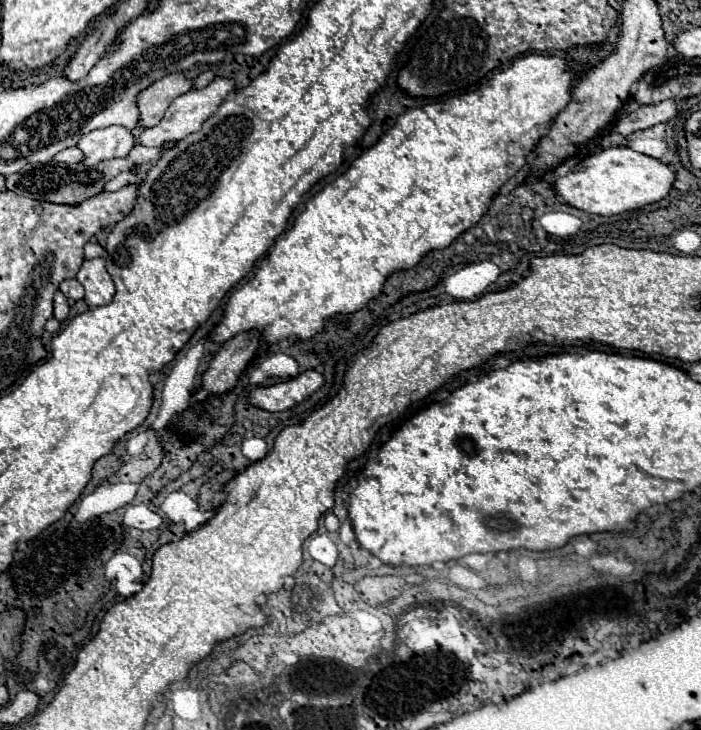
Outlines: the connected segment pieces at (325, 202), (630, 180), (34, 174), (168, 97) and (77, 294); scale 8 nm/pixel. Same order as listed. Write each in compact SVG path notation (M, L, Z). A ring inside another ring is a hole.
M526 54L518 60L514 60L506 70L496 72L482 88L462 94L458 98L454 98L452 102L438 102L438 104L428 104L422 108L414 108L406 114L402 114L398 118L398 122L372 146L368 148L360 158L354 160L354 164L342 174L338 176L332 184L328 184L316 198L312 198L306 206L306 210L296 218L294 228L288 230L272 248L270 252L262 258L262 262L258 264L258 270L254 274L254 278L244 284L242 288L234 290L232 296L228 298L228 304L224 308L224 316L218 320L218 324L212 328L210 332L210 340L214 344L224 344L226 340L244 334L248 330L256 330L260 334L260 344L262 346L276 346L280 340L292 338L294 342L302 342L302 340L310 340L314 338L318 332L324 332L326 320L336 316L336 314L352 314L356 310L362 310L372 298L380 296L386 280L402 270L412 270L426 252L430 250L444 250L448 248L460 234L464 234L468 228L472 228L474 224L478 224L478 220L488 212L492 198L498 194L498 190L526 164L526 156L534 150L534 146L540 142L542 138L542 126L550 124L558 112L562 108L566 108L566 104L572 98L572 82L578 78L570 72L566 72L566 62L562 58L556 56L546 56L546 54Z
M606 148L598 154L584 158L580 164L568 170L568 174L560 176L554 182L554 190L564 196L564 200L580 210L602 214L602 216L616 216L628 210L640 210L648 204L660 202L672 190L676 180L676 170L660 160L640 154L630 148Z
M166 142L160 148L132 148L132 152L126 158L116 158L110 160L108 166L96 164L96 166L84 166L84 164L62 164L62 162L46 162L46 164L26 164L26 168L22 168L22 172L10 174L6 178L6 188L12 192L18 192L20 196L38 200L38 202L50 202L50 204L80 204L82 200L88 200L96 194L100 194L106 186L106 182L110 182L116 174L130 170L128 164L144 164L144 162L156 162L160 160L162 152L170 150L174 146L174 142Z
M170 74L150 84L150 88L144 88L136 96L136 106L140 110L138 126L142 128L156 126L162 120L166 108L172 104L172 100L186 94L190 86L192 86L192 80L184 78L182 74Z
M76 278L64 280L64 282L60 284L60 290L62 290L62 294L64 294L66 298L72 298L72 300L82 300L82 298L84 298L84 288L82 288L82 284L80 284Z

